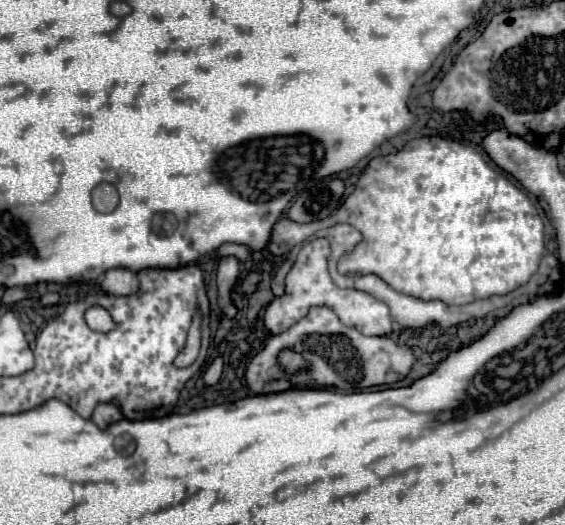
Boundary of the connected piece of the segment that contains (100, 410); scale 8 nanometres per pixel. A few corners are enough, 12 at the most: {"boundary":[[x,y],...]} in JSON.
{"boundary":[[101,403],[91,421],[99,429],[123,419],[119,407]]}

